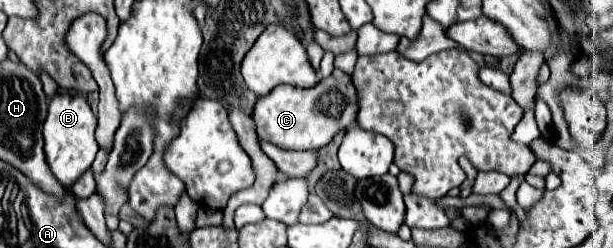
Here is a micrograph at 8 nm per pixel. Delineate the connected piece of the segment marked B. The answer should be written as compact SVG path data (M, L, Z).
M54 94L48 104L48 118L44 122L44 152L54 176L70 188L94 162L98 144L94 138L96 116L82 94Z

